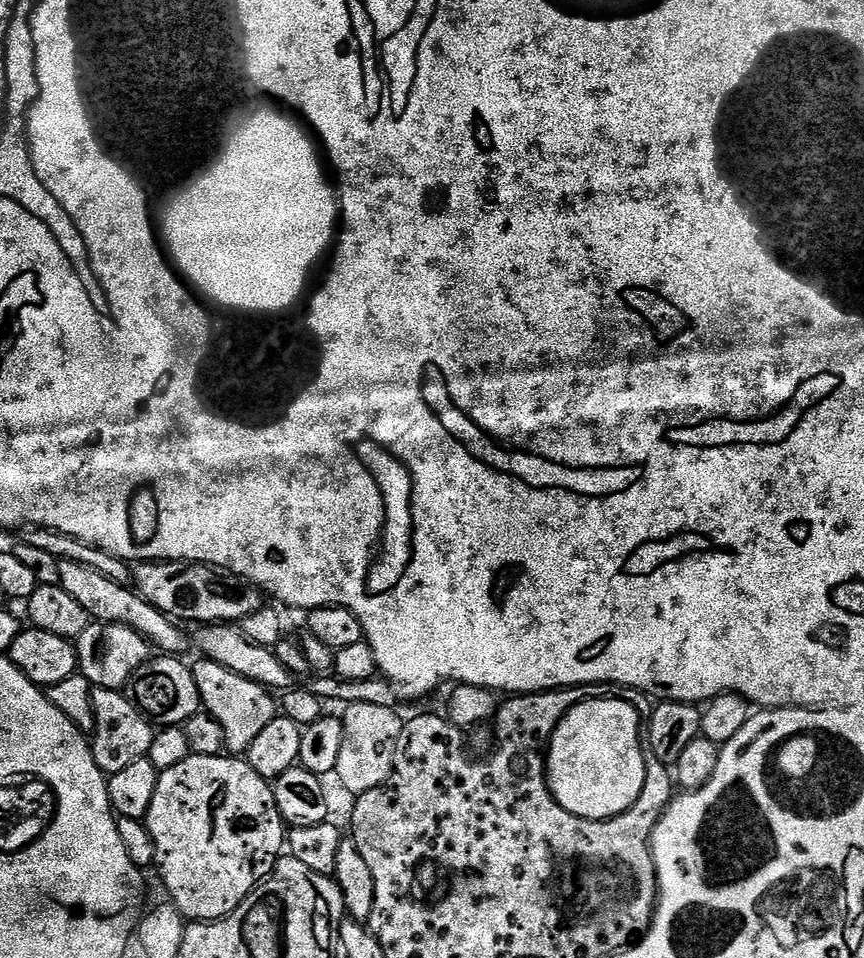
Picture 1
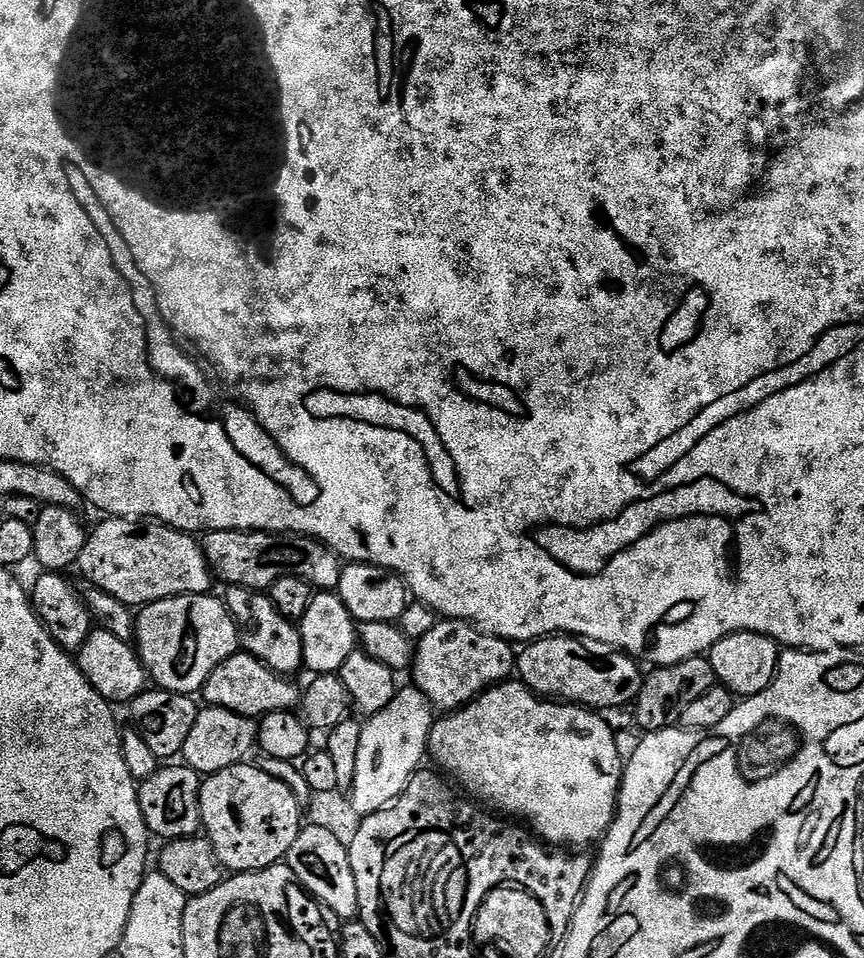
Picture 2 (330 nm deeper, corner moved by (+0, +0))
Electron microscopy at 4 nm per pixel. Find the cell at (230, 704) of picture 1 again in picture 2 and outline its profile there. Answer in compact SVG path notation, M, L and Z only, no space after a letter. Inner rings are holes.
M235 586L227 589L222 599L228 605L228 613L236 623L236 633L240 636L240 648L257 656L270 670L280 673L285 678L295 677L296 671L304 668L302 638L300 629L293 621L284 617L275 606L270 595L263 591L252 592L249 588Z

